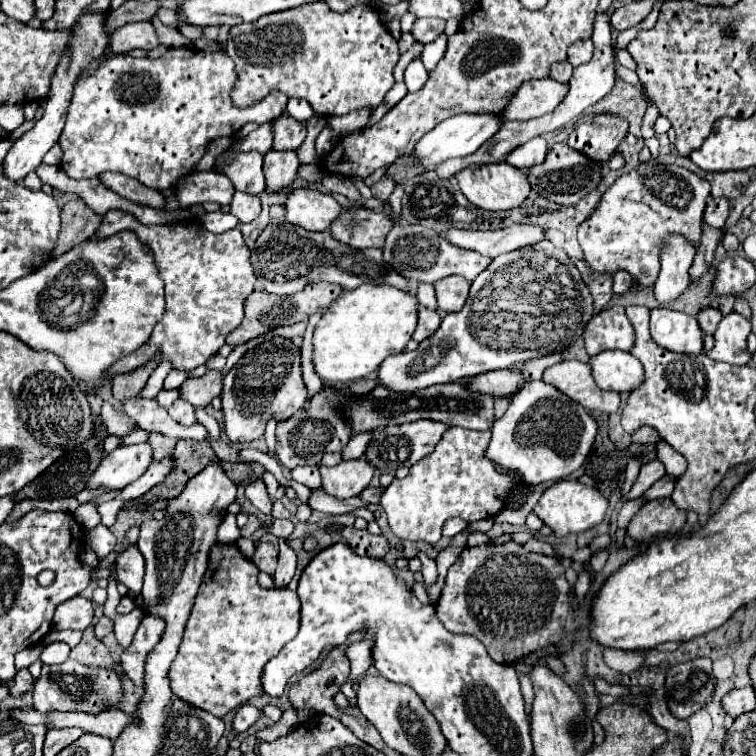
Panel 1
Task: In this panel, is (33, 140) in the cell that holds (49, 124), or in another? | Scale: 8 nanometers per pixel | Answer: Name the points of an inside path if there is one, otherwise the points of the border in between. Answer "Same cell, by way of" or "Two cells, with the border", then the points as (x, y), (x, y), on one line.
Same cell, by way of (42, 133)

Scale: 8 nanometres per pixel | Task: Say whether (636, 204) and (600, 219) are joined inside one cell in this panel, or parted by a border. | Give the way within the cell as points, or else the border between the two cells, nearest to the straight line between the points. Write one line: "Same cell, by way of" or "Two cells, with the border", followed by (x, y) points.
Same cell, by way of (618, 211)

